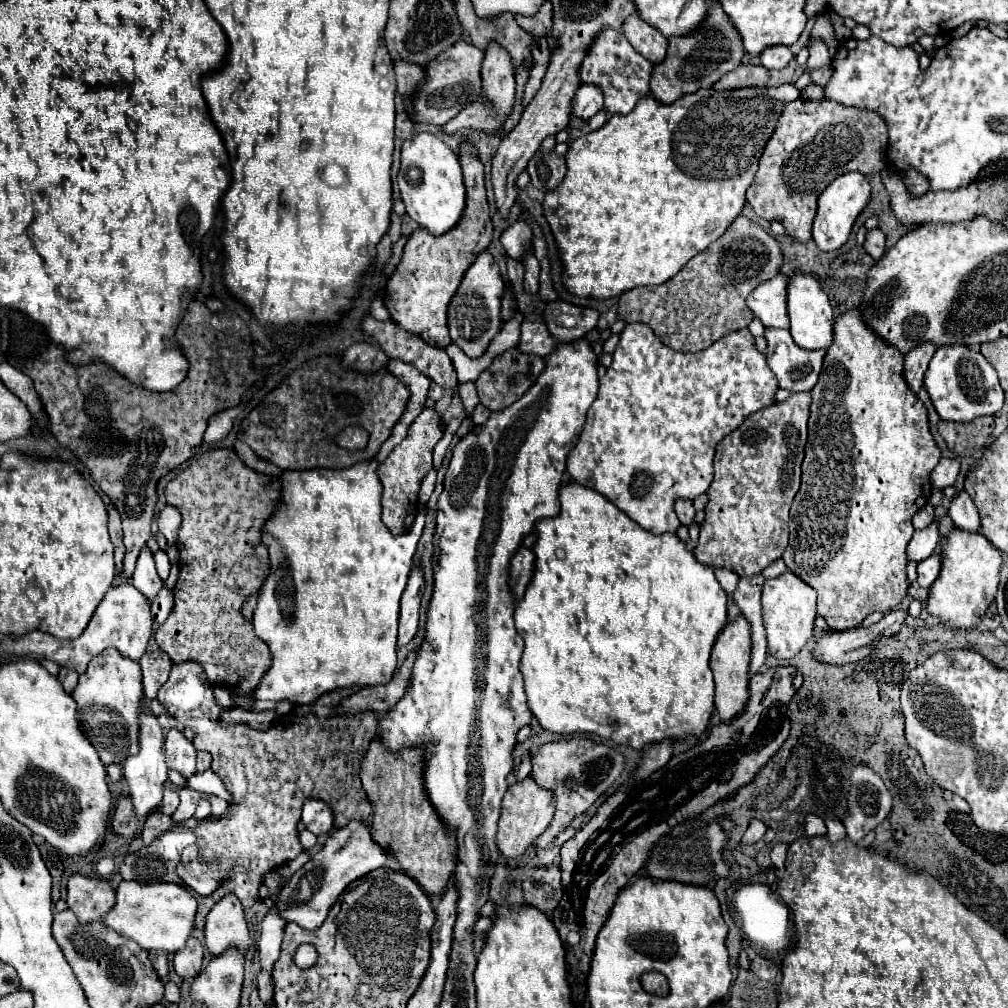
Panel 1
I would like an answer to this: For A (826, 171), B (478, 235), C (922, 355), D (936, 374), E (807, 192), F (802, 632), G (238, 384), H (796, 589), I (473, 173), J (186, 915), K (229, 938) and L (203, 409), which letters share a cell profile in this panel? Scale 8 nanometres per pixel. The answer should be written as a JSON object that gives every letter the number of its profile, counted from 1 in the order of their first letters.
{"A":1,"B":2,"C":3,"D":4,"E":1,"F":5,"G":6,"H":5,"I":2,"J":7,"K":8,"L":6}

